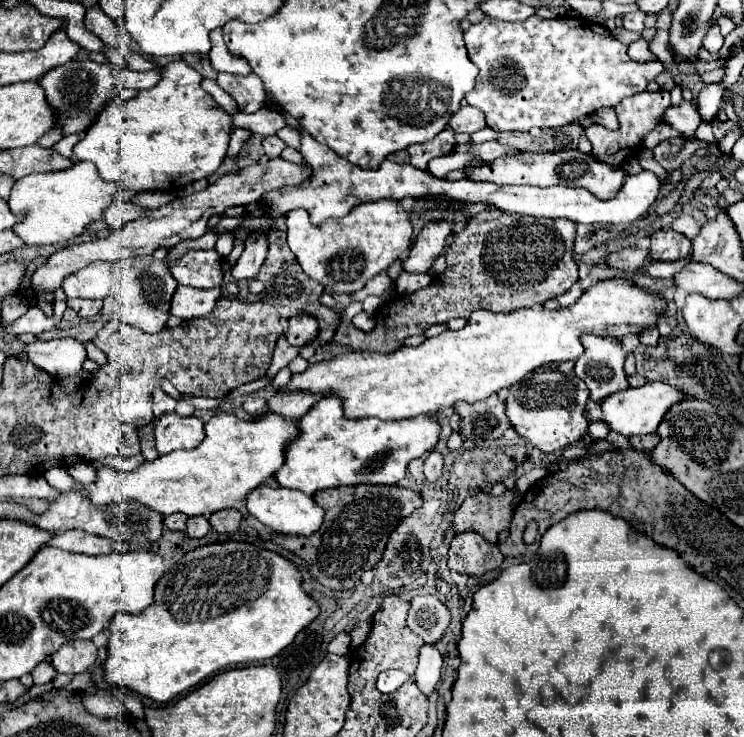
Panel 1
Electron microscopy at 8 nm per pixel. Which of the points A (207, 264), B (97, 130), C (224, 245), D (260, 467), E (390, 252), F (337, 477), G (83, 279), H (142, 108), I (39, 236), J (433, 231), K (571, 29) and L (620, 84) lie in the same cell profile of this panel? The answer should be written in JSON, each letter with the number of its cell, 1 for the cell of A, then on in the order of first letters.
{"A":1,"B":2,"C":3,"D":4,"E":5,"F":6,"G":7,"H":2,"I":8,"J":9,"K":10,"L":10}

